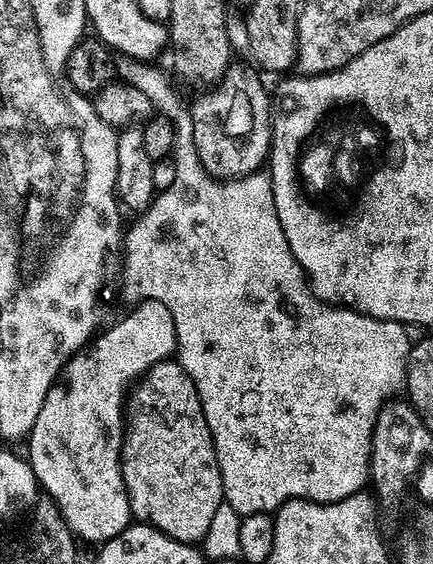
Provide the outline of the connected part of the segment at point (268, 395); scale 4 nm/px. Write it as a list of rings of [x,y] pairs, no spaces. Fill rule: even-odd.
[[[126,58],[126,59],[125,59],[125,62],[124,62],[124,64],[126,64],[126,66],[122,66],[122,65],[119,65],[119,66],[118,66],[118,67],[117,67],[117,70],[116,70],[116,74],[117,74],[117,77],[118,77],[118,78],[119,78],[119,79],[121,79],[121,81],[124,81],[124,82],[126,82],[126,83],[127,83],[127,84],[128,84],[128,85],[134,85],[134,86],[135,86],[135,87],[136,87],[136,88],[138,88],[138,89],[139,89],[139,90],[140,90],[140,92],[144,92],[144,95],[146,95],[146,96],[148,96],[148,100],[150,100],[150,101],[151,101],[151,104],[152,104],[152,106],[153,106],[153,109],[154,109],[154,110],[155,110],[155,111],[158,111],[158,112],[164,112],[164,114],[165,114],[165,117],[167,117],[167,118],[169,118],[169,119],[170,119],[170,121],[171,121],[171,122],[173,122],[173,124],[174,124],[174,153],[173,153],[173,155],[172,155],[172,160],[173,160],[173,161],[174,161],[174,162],[175,162],[175,164],[176,164],[176,180],[172,180],[172,188],[168,188],[168,189],[167,189],[167,190],[163,190],[163,191],[161,191],[161,193],[159,193],[159,194],[158,194],[158,195],[157,195],[157,197],[155,197],[155,198],[154,198],[154,199],[153,199],[153,201],[152,201],[152,202],[151,202],[151,203],[150,203],[150,206],[149,206],[149,207],[147,207],[147,208],[146,208],[146,209],[145,209],[145,210],[143,210],[143,211],[141,211],[141,213],[139,213],[139,214],[138,214],[138,215],[137,215],[137,217],[135,217],[135,218],[138,218],[138,219],[136,219],[136,220],[135,220],[135,222],[134,222],[134,227],[132,227],[132,228],[131,228],[131,230],[130,230],[130,227],[129,227],[129,229],[127,229],[127,230],[126,230],[126,231],[125,231],[125,234],[124,234],[124,246],[125,246],[125,242],[126,242],[126,264],[125,264],[125,265],[124,265],[124,266],[123,266],[123,268],[122,268],[122,294],[123,294],[123,296],[124,296],[124,297],[126,297],[126,298],[127,298],[127,300],[128,300],[128,301],[130,301],[130,304],[134,304],[134,303],[137,303],[137,302],[138,302],[138,301],[139,301],[139,300],[141,300],[141,299],[144,299],[144,298],[151,298],[151,299],[152,299],[152,300],[160,300],[160,304],[164,304],[164,308],[168,308],[168,312],[172,312],[172,320],[173,320],[173,321],[174,321],[174,327],[175,327],[175,328],[176,328],[176,336],[177,336],[177,337],[178,337],[178,349],[177,349],[177,351],[176,351],[176,361],[177,361],[177,363],[178,363],[178,365],[180,365],[180,366],[182,366],[182,367],[183,367],[183,368],[184,368],[184,369],[185,369],[185,370],[186,370],[186,371],[187,371],[187,372],[188,372],[188,376],[189,376],[189,377],[190,377],[190,379],[192,379],[192,380],[193,380],[193,381],[194,381],[194,383],[195,383],[195,384],[196,384],[196,392],[197,392],[197,393],[198,393],[198,395],[199,395],[199,396],[200,396],[200,404],[201,404],[201,405],[202,405],[202,407],[203,407],[203,408],[204,408],[204,420],[208,420],[208,428],[209,428],[209,429],[210,429],[210,431],[211,431],[211,432],[212,432],[212,436],[213,436],[213,437],[214,437],[214,447],[215,447],[215,448],[216,448],[216,460],[217,460],[217,461],[218,461],[218,463],[219,463],[219,464],[220,464],[220,476],[221,476],[221,477],[222,477],[222,496],[223,496],[223,499],[224,499],[224,500],[225,500],[225,502],[226,502],[226,503],[227,503],[227,504],[229,504],[229,505],[231,505],[231,506],[232,506],[232,508],[234,508],[234,509],[235,509],[235,511],[236,511],[236,513],[238,513],[238,514],[240,514],[240,515],[244,515],[244,514],[264,514],[264,513],[267,513],[267,512],[274,512],[274,511],[277,511],[277,509],[278,509],[278,507],[279,507],[279,506],[282,506],[282,505],[284,505],[284,503],[285,503],[285,502],[288,502],[288,501],[290,501],[290,499],[292,499],[292,498],[306,498],[306,499],[307,499],[307,500],[309,500],[309,501],[310,501],[310,502],[339,502],[339,501],[340,501],[340,500],[344,500],[344,499],[345,499],[345,498],[347,498],[347,497],[348,497],[348,496],[352,496],[352,495],[353,495],[353,494],[357,494],[357,493],[359,493],[359,491],[361,491],[361,490],[362,490],[362,489],[363,489],[363,487],[365,487],[365,486],[362,486],[362,485],[364,485],[364,484],[365,484],[365,485],[367,485],[367,483],[369,483],[369,482],[370,482],[370,445],[371,445],[371,444],[372,444],[372,443],[373,443],[373,442],[374,442],[374,425],[375,425],[375,424],[376,424],[376,422],[377,422],[377,420],[378,420],[378,414],[379,414],[379,413],[381,413],[381,411],[382,411],[382,407],[383,407],[383,406],[385,406],[385,405],[387,405],[387,403],[389,403],[389,402],[390,402],[390,401],[391,401],[391,399],[393,399],[393,398],[394,398],[394,397],[395,397],[395,395],[397,395],[397,394],[394,394],[394,393],[396,393],[396,392],[397,392],[397,390],[398,390],[398,393],[399,393],[399,391],[401,391],[401,390],[402,390],[402,389],[403,389],[403,387],[405,387],[405,385],[406,385],[406,361],[407,361],[407,360],[408,360],[408,356],[409,356],[409,355],[410,355],[410,348],[411,348],[411,345],[412,345],[412,338],[409,338],[409,336],[408,336],[408,335],[406,335],[406,330],[407,330],[407,327],[406,327],[406,326],[405,326],[405,325],[403,325],[403,323],[400,323],[400,322],[385,322],[385,320],[384,320],[384,319],[383,319],[383,318],[367,318],[367,317],[366,317],[366,315],[365,315],[365,314],[360,314],[360,313],[358,313],[358,311],[356,311],[356,310],[352,310],[352,309],[349,309],[349,308],[347,308],[347,307],[345,307],[345,306],[332,306],[332,305],[330,305],[330,303],[328,303],[328,302],[322,302],[322,301],[320,301],[320,300],[319,300],[319,299],[318,299],[318,297],[316,297],[316,296],[315,296],[315,294],[314,294],[314,292],[313,292],[313,290],[311,290],[311,288],[310,288],[310,279],[309,279],[309,278],[307,278],[307,276],[306,276],[306,274],[305,274],[305,273],[304,273],[304,272],[303,272],[303,270],[302,270],[302,266],[301,266],[301,265],[300,265],[300,263],[298,263],[298,261],[297,261],[297,260],[296,260],[296,256],[292,256],[292,248],[288,248],[288,240],[284,240],[284,228],[280,228],[280,220],[279,220],[279,219],[278,219],[278,217],[277,217],[277,216],[276,216],[276,204],[275,204],[275,203],[274,203],[274,201],[273,201],[273,200],[272,200],[272,184],[271,184],[271,183],[270,183],[270,175],[269,175],[269,173],[266,173],[266,172],[255,172],[255,173],[252,173],[252,174],[246,174],[246,175],[245,175],[245,176],[243,176],[243,177],[242,177],[242,178],[232,178],[232,179],[229,179],[229,180],[223,180],[223,179],[221,179],[221,178],[214,178],[214,177],[213,177],[213,176],[211,176],[211,174],[210,174],[210,173],[209,173],[209,172],[207,172],[207,171],[206,171],[206,170],[205,170],[205,168],[203,168],[203,166],[202,166],[202,165],[201,165],[201,164],[200,164],[200,156],[199,156],[199,155],[198,155],[198,153],[197,153],[197,152],[196,152],[196,144],[195,144],[195,143],[194,143],[194,129],[193,129],[193,128],[192,128],[192,116],[191,116],[191,115],[190,115],[190,107],[189,107],[189,105],[188,105],[188,102],[187,102],[187,99],[185,99],[185,100],[184,100],[184,99],[182,99],[182,98],[181,98],[181,96],[180,96],[180,95],[178,95],[178,90],[177,90],[177,88],[176,88],[176,87],[174,87],[174,86],[173,86],[173,84],[172,84],[172,83],[170,83],[170,78],[169,78],[169,76],[168,76],[168,75],[166,75],[166,74],[165,74],[165,72],[164,72],[164,71],[162,71],[162,70],[161,70],[161,68],[160,68],[160,67],[158,67],[158,66],[154,66],[154,65],[158,65],[158,64],[151,64],[151,63],[150,63],[150,62],[149,62],[149,61],[146,61],[146,60],[143,60],[143,59],[140,59],[140,58]]]

